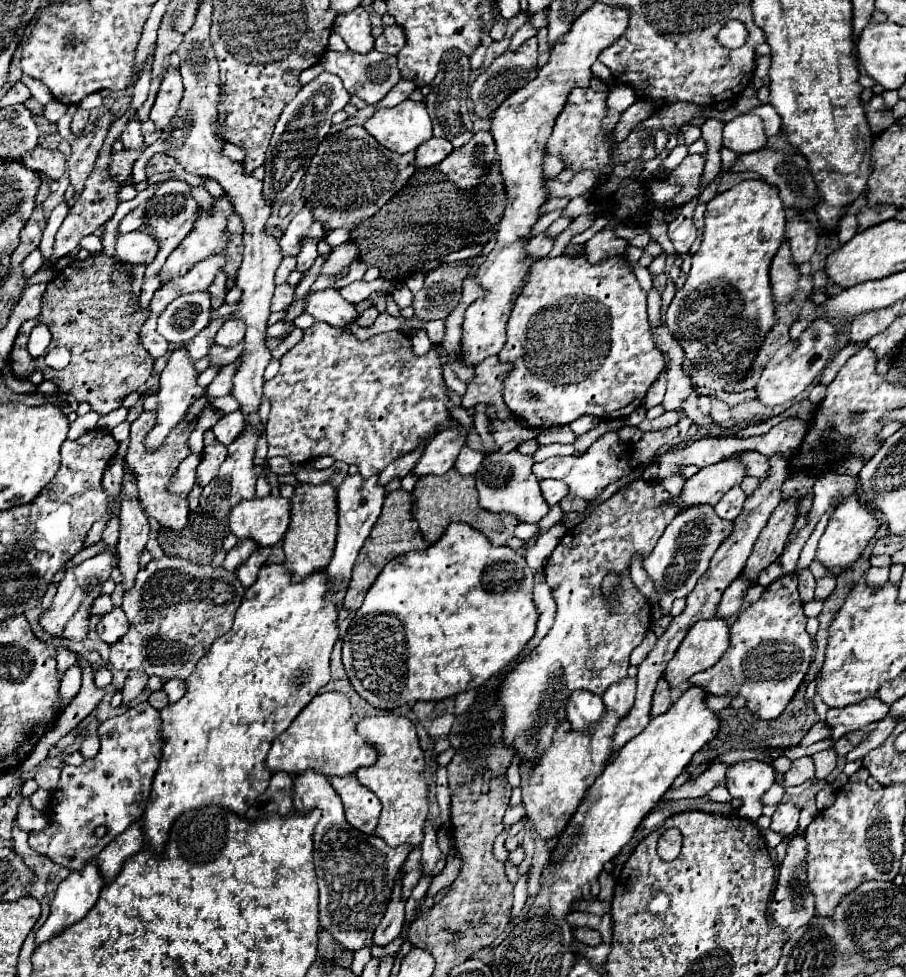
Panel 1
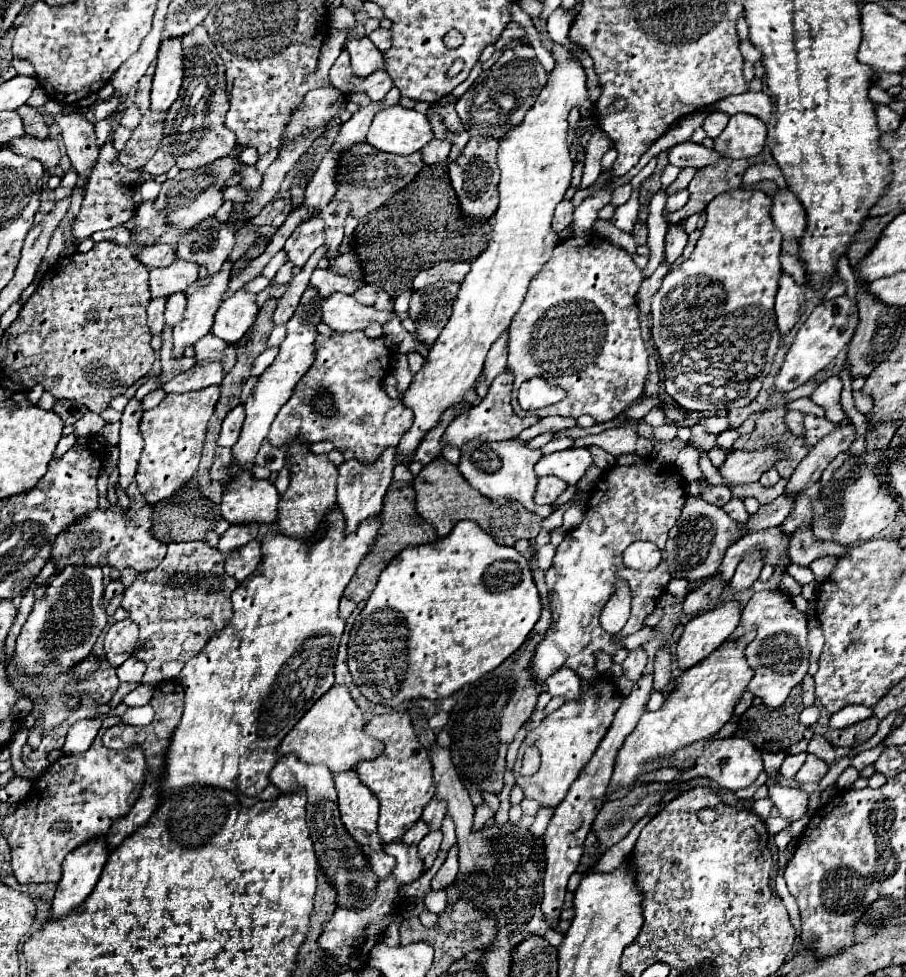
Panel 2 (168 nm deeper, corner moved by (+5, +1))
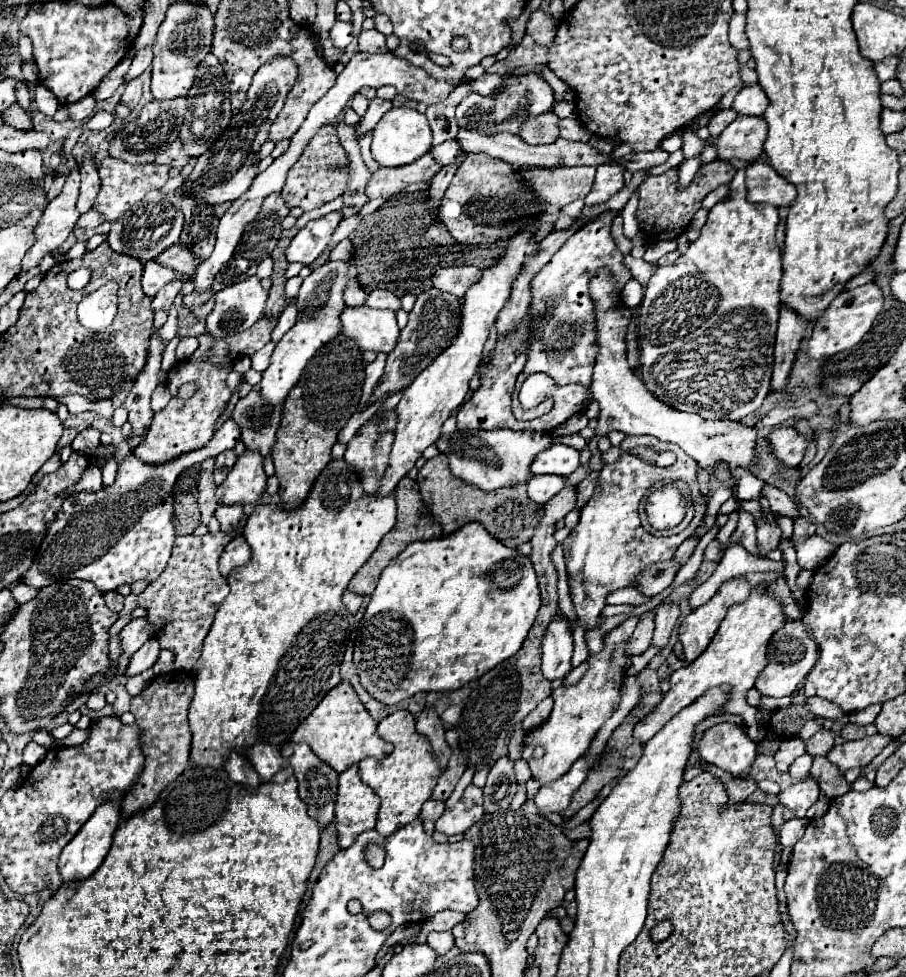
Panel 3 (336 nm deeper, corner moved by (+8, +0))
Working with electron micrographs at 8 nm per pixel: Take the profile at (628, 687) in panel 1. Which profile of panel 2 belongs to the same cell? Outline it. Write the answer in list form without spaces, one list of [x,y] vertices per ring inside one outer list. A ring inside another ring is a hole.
[[[639,647],[639,649],[635,649],[635,651],[629,651],[627,659],[623,661],[623,669],[625,669],[623,675],[625,675],[625,679],[637,681],[637,679],[643,675],[645,665],[647,665],[647,655],[645,655],[643,647]]]

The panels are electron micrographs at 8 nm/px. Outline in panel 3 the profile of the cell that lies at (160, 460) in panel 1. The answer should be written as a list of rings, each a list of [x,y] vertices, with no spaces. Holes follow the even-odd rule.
[[[270,316],[256,322],[250,330],[230,338],[214,338],[210,332],[204,332],[202,336],[198,336],[198,342],[200,342],[198,350],[190,358],[176,362],[174,368],[168,372],[168,390],[172,394],[172,400],[164,410],[154,414],[146,440],[134,450],[134,454],[148,464],[162,464],[180,456],[182,452],[202,448],[214,436],[216,420],[220,418],[222,410],[226,408],[232,396],[232,390],[226,386],[226,376],[232,372],[234,360],[238,356],[252,356],[262,346],[266,346],[270,342],[270,334],[276,324],[278,324],[278,316]],[[188,380],[198,382],[200,390],[190,400],[180,400],[176,394],[180,386]]]

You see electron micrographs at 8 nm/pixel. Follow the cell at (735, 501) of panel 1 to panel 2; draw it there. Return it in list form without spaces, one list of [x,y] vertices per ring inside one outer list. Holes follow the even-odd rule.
[[[731,497],[731,499],[723,505],[723,509],[725,509],[725,513],[727,513],[731,519],[735,519],[735,521],[739,521],[739,523],[745,523],[745,521],[749,519],[749,513],[745,511],[743,501],[741,501],[739,497]]]

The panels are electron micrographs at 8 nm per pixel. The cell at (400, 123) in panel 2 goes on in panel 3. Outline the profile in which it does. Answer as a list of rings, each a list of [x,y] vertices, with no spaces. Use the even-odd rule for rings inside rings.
[[[392,108],[384,114],[382,122],[374,128],[374,140],[372,140],[372,156],[380,166],[386,168],[398,168],[406,166],[420,156],[424,156],[432,148],[432,132],[428,126],[428,120],[418,110],[410,108]]]

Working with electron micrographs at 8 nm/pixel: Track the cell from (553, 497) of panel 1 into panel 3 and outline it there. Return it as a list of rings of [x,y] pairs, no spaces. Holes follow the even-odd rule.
[[[554,474],[532,476],[528,482],[528,496],[536,504],[546,504],[552,496],[556,496],[562,490],[562,486],[564,486],[562,476],[554,476]]]

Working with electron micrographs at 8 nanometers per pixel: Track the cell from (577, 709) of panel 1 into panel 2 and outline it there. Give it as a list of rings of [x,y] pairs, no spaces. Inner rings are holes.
[[[559,669],[545,683],[551,697],[561,697],[565,701],[579,701],[583,695],[581,679],[571,669]]]

